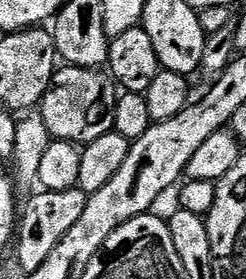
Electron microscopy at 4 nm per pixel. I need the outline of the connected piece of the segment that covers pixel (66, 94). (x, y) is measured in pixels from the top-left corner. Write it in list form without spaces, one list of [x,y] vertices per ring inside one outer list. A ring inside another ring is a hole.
[[[63,66],[51,79],[51,85],[41,105],[41,115],[52,140],[86,146],[112,131],[111,119],[116,99],[116,85],[106,71]]]

